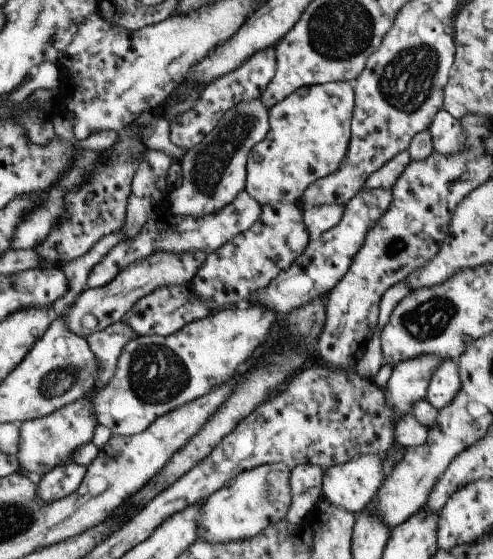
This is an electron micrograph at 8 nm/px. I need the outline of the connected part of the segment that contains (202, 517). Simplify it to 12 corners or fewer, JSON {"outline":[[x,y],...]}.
{"outline":[[290,469],[243,470],[208,495],[198,537],[250,538],[283,520]]}

